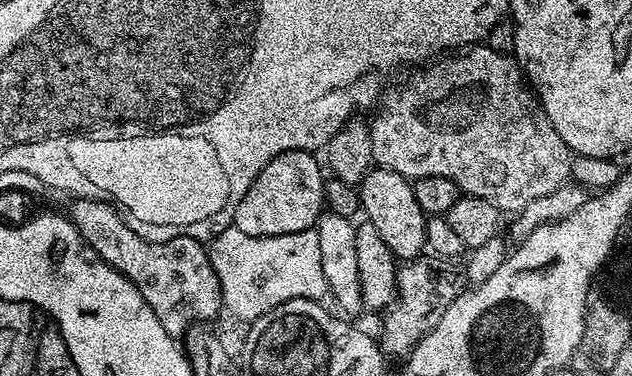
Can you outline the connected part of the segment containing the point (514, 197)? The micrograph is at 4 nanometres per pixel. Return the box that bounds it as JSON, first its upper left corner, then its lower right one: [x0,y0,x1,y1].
[370,45,574,213]

